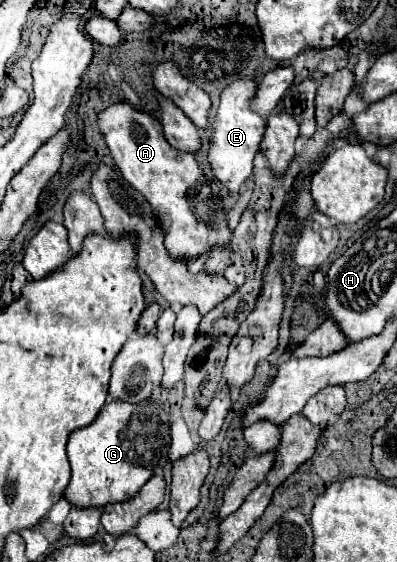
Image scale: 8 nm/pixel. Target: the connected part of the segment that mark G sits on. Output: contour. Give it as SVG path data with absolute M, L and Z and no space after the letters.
M110 400L98 414L92 426L80 428L72 432L68 440L68 460L72 464L72 478L64 490L64 498L74 506L106 506L112 502L124 502L154 476L156 468L164 468L168 464L168 450L170 450L170 422L162 422L160 416L150 416L148 410L152 408L152 400L144 404L128 404L124 400Z

